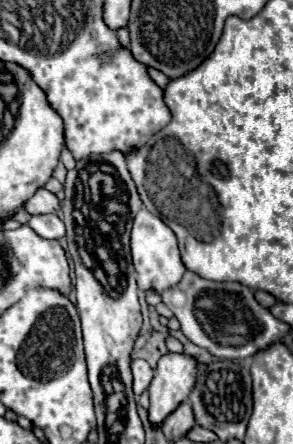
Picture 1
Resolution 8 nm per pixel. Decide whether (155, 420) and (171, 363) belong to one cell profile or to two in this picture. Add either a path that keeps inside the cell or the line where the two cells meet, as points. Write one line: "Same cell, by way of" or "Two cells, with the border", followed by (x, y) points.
Same cell, by way of (161, 402)

